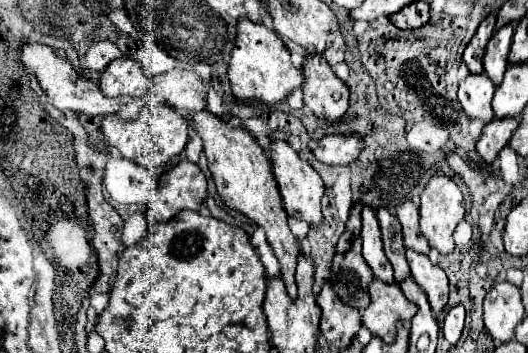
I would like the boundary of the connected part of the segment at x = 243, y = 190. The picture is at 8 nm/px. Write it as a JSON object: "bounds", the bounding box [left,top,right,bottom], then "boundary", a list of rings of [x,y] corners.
{"bounds":[192,111,300,301],"boundary":[[[208,111],[192,113],[192,125],[204,141],[204,151],[208,157],[208,169],[214,177],[216,189],[226,203],[228,209],[244,213],[258,227],[262,227],[268,235],[268,243],[280,263],[282,279],[286,283],[286,291],[292,301],[298,299],[296,289],[296,263],[300,253],[300,241],[288,227],[288,213],[282,203],[282,195],[278,191],[278,183],[274,181],[274,171],[270,161],[264,155],[264,149],[256,143],[256,139],[242,127],[234,127],[230,121],[216,117]]]}

